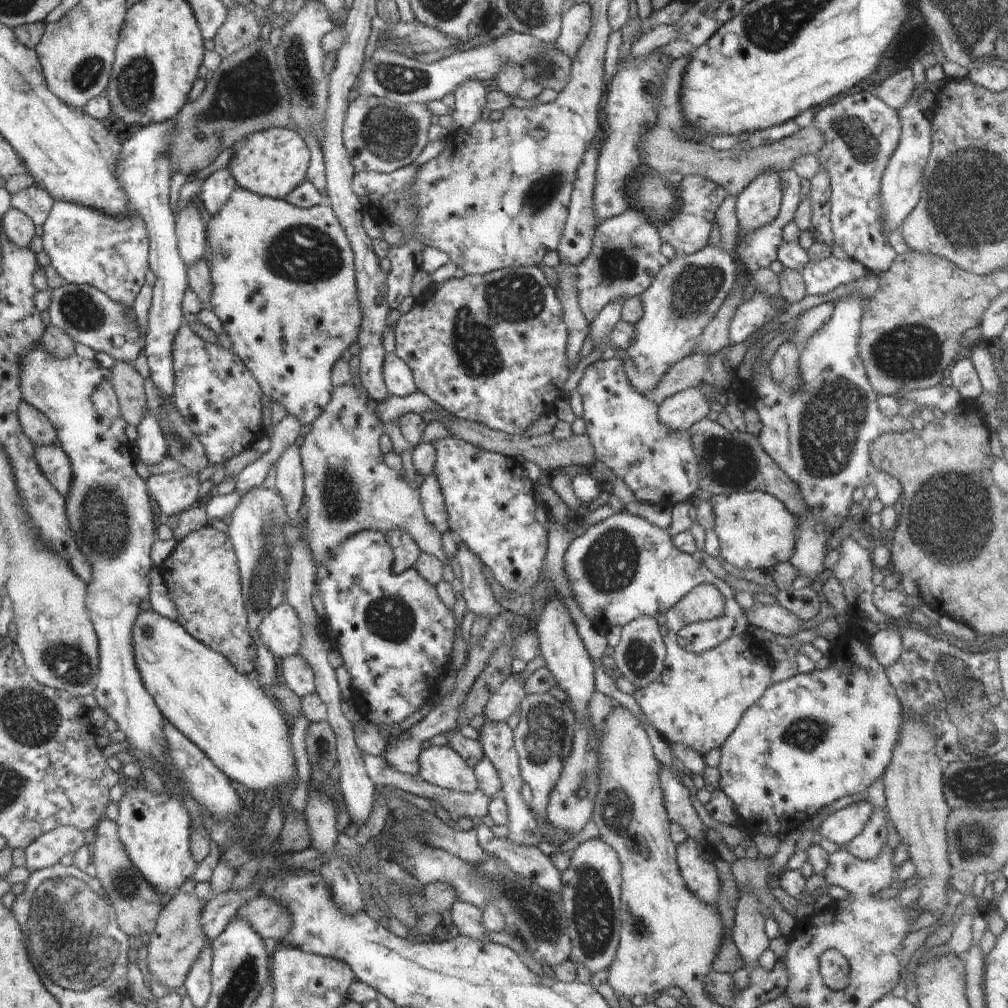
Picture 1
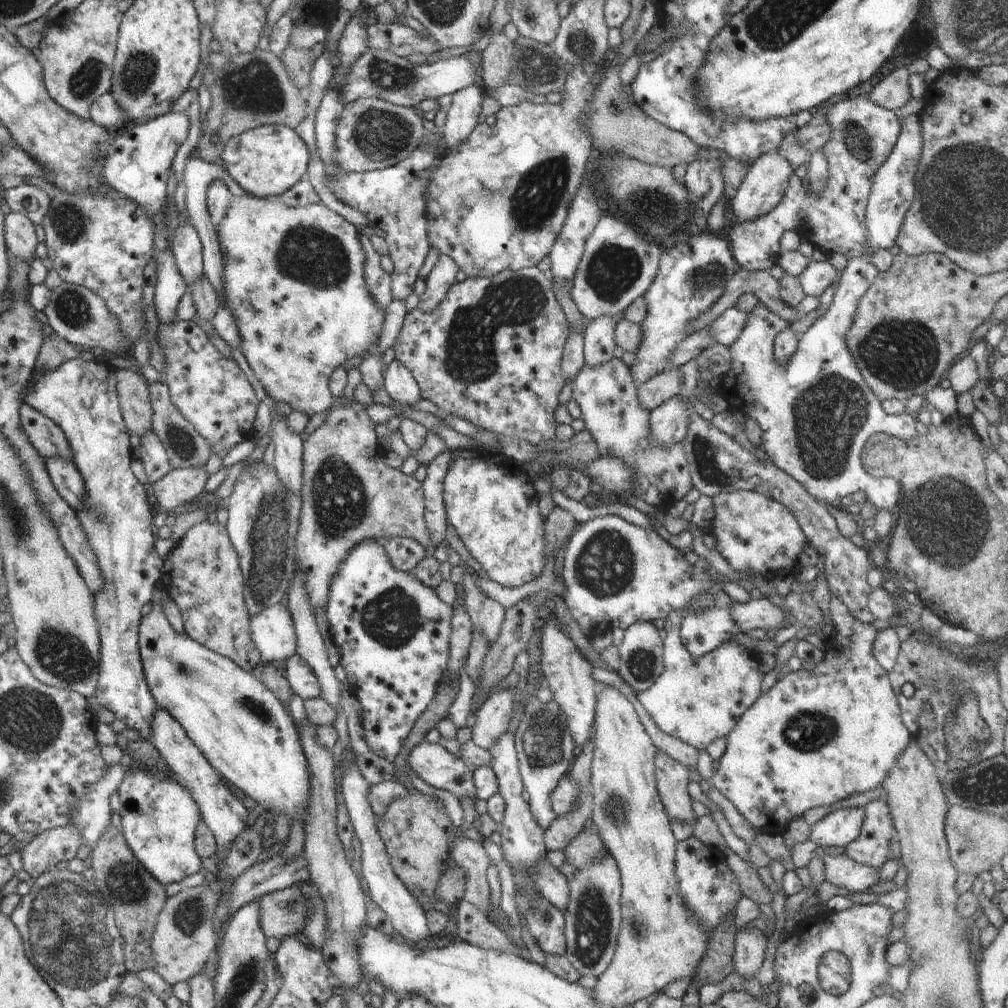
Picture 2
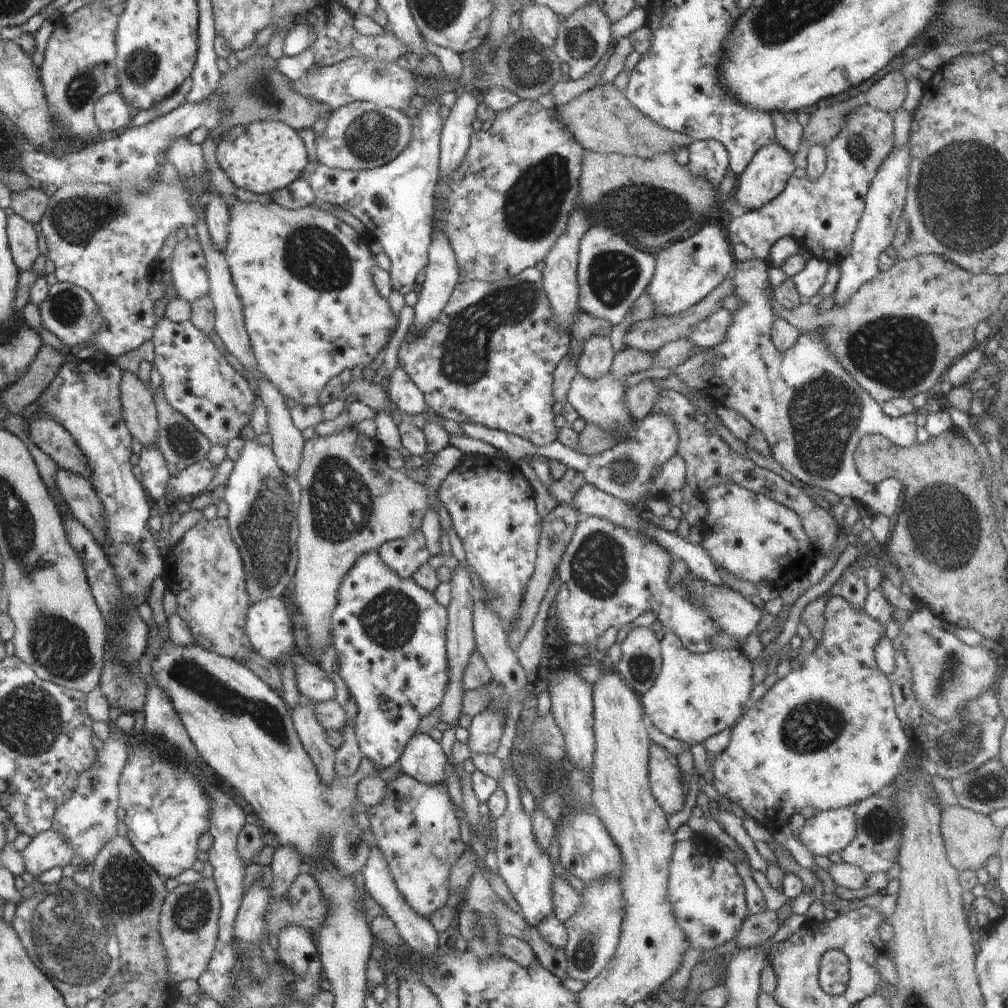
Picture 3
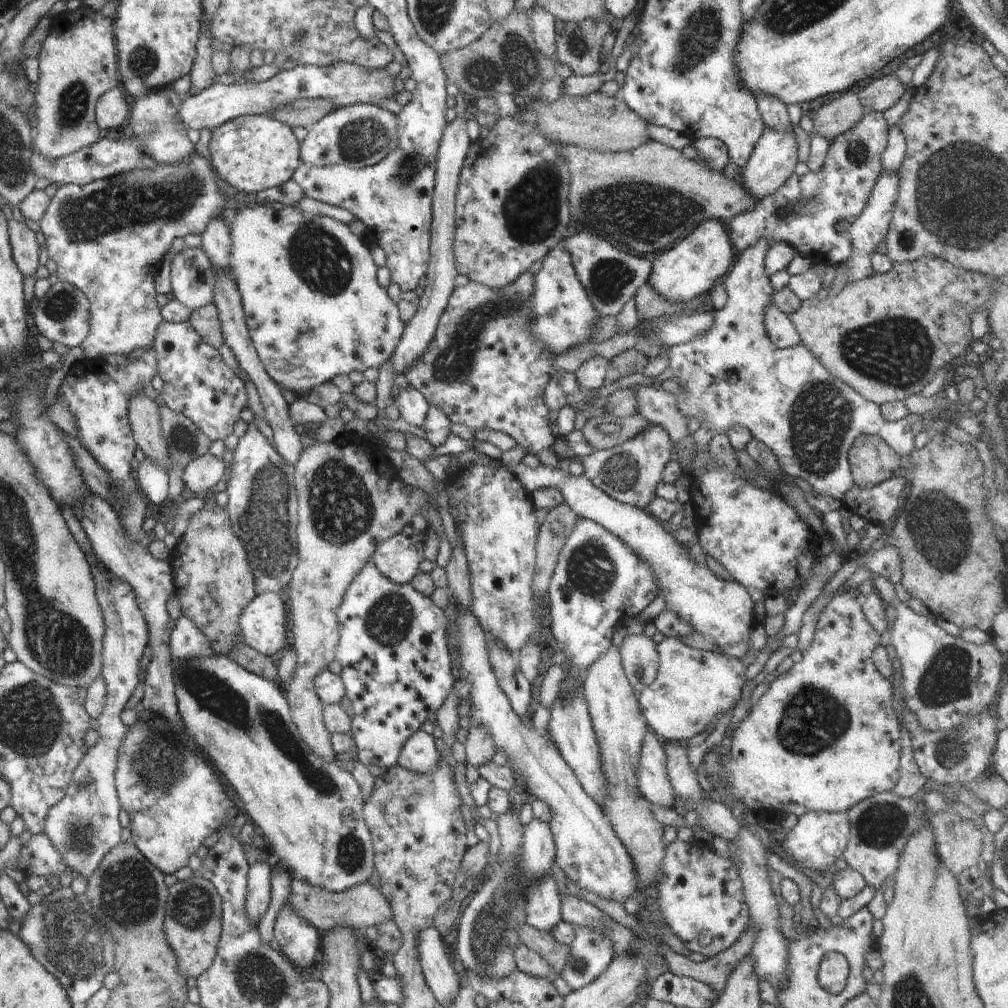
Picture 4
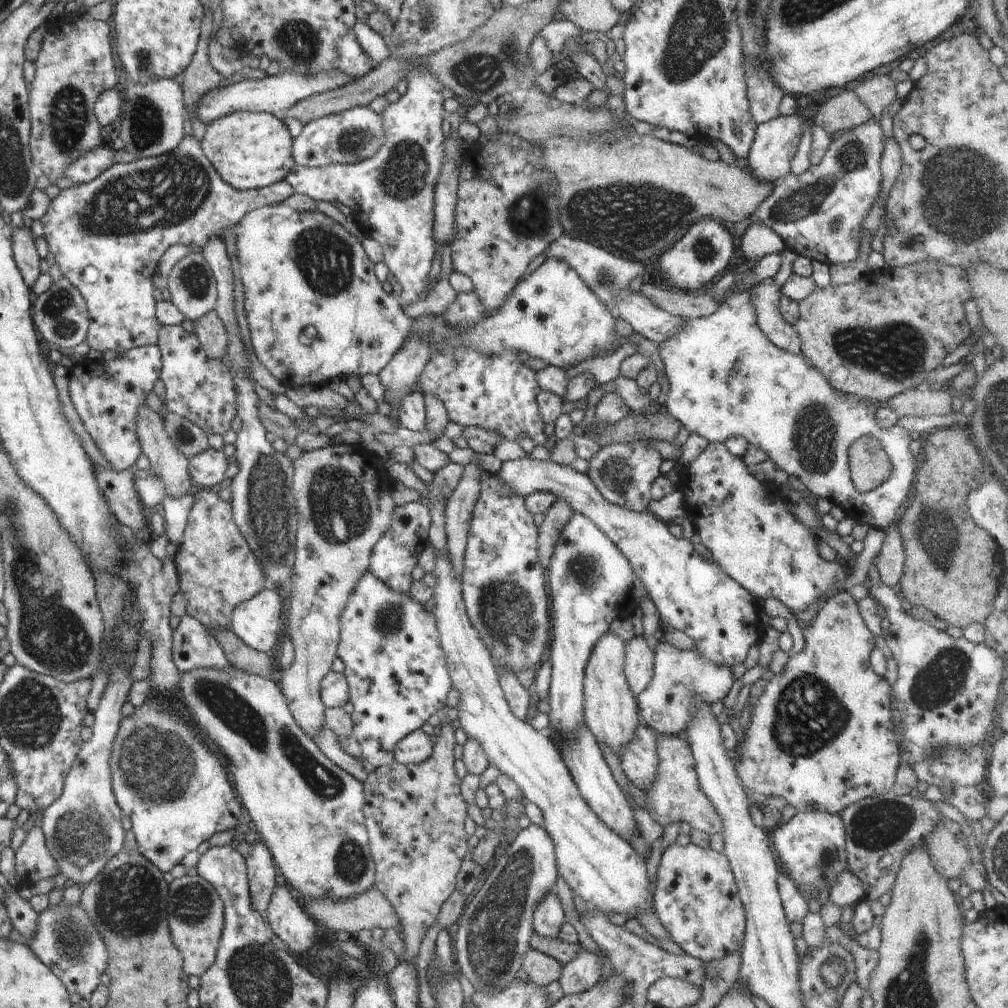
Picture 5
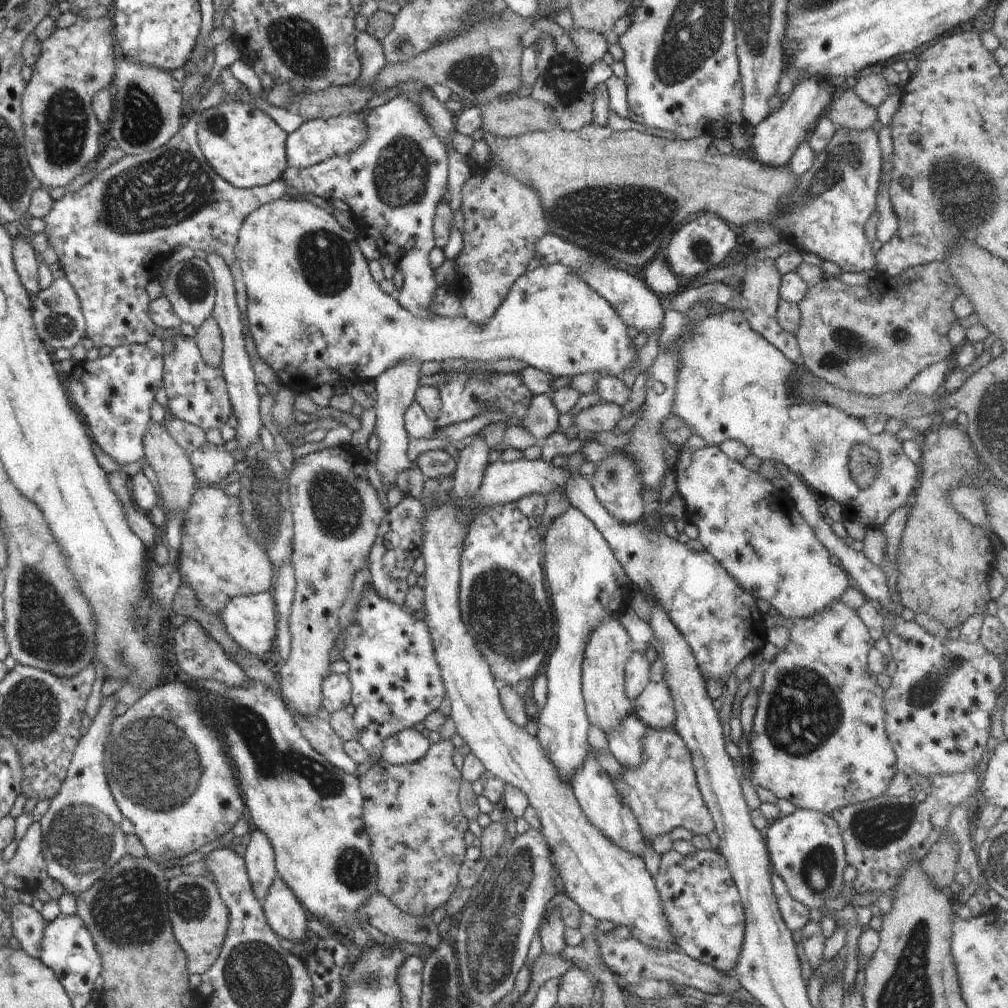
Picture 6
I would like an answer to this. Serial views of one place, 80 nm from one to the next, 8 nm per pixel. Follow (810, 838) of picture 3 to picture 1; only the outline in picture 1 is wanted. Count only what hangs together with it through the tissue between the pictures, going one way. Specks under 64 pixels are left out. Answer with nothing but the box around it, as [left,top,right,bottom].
[820,799,874,847]

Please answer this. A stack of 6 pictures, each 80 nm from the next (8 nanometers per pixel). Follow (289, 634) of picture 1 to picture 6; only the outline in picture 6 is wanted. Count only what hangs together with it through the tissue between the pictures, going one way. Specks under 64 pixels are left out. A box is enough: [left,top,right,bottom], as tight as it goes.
[218,591,277,657]

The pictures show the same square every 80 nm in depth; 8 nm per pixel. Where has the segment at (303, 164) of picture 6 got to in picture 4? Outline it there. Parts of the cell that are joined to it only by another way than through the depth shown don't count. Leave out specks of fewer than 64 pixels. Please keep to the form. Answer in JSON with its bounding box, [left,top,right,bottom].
[300,103,399,167]

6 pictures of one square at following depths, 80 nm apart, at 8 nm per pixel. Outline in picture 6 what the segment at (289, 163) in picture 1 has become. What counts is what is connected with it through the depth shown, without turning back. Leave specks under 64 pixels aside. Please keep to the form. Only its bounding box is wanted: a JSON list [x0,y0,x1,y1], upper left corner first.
[192,100,288,189]

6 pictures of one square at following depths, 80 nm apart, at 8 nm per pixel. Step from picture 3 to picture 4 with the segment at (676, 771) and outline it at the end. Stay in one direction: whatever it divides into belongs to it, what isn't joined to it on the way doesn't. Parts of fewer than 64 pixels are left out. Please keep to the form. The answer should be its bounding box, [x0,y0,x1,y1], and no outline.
[637,730,675,808]

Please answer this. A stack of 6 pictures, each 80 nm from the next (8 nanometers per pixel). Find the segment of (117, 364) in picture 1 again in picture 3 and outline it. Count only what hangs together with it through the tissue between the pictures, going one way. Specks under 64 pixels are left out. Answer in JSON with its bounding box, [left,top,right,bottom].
[120,370,157,447]

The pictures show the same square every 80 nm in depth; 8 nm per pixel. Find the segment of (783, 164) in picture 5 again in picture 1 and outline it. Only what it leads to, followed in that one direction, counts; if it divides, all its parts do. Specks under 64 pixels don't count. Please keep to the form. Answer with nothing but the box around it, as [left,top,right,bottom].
[735,172,783,236]

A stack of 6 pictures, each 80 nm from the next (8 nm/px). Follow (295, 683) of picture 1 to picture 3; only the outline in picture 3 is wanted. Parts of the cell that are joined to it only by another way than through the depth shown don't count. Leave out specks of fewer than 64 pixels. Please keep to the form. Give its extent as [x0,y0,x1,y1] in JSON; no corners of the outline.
[287,651,335,702]

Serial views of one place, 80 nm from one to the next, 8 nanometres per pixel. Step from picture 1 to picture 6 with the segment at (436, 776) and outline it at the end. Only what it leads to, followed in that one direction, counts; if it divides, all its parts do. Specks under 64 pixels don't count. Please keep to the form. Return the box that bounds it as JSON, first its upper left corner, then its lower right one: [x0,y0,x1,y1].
[380,729,430,765]

